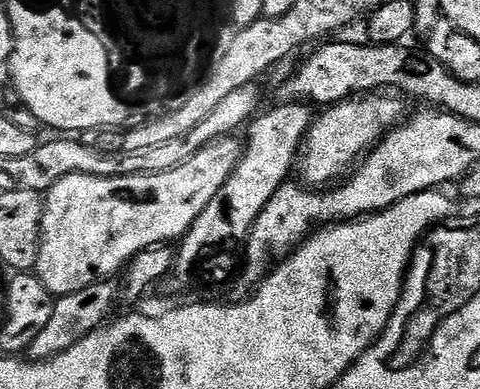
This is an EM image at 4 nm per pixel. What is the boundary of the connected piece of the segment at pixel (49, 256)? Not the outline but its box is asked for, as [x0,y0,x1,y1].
[34,136,244,296]

